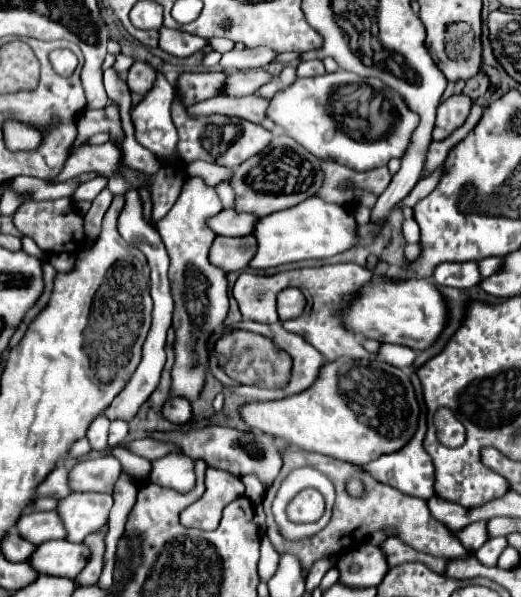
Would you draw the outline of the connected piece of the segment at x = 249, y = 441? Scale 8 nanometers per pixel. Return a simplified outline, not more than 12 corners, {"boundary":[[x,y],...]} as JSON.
{"boundary":[[210,425],[154,433],[190,459],[268,489],[282,467],[274,437]]}

